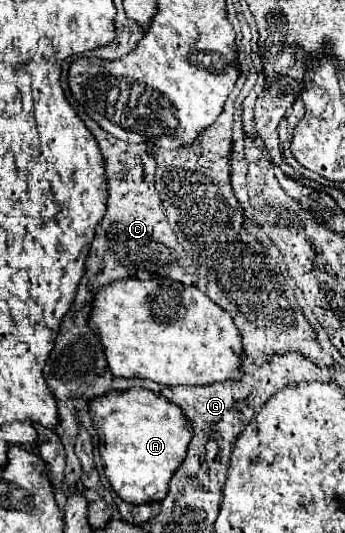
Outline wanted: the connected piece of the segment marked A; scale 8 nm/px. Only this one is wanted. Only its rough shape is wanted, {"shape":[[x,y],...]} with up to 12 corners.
{"shape":[[133,387],[91,399],[113,491],[161,501],[185,459],[181,409]]}

